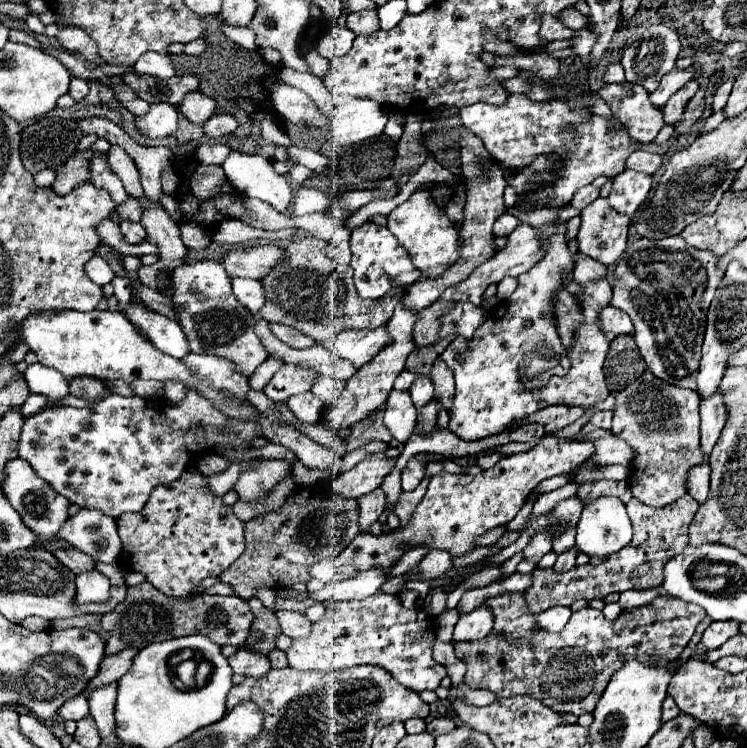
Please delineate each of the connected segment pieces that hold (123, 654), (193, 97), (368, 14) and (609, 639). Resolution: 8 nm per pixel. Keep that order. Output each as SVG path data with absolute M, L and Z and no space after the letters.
M124 649L124 651L120 651L120 653L108 655L108 657L100 663L100 671L98 671L98 675L88 683L84 695L88 695L88 691L92 691L92 689L96 689L96 687L102 687L102 685L108 685L108 683L118 681L118 679L132 667L132 659L134 659L136 653L138 653L138 649Z
M190 91L180 103L180 111L192 123L204 123L216 111L216 101L202 91Z
M376 9L358 11L358 13L348 13L346 25L348 25L348 29L352 29L356 35L378 31L378 15L376 15Z
M658 597L646 607L626 609L618 619L608 621L602 611L584 607L572 613L572 619L560 633L538 631L532 643L524 647L512 647L504 639L488 639L476 643L454 643L456 657L466 663L464 683L472 689L488 689L496 697L532 695L556 713L584 715L596 709L608 679L622 667L624 659L642 655L660 655L662 663L676 659L696 625L706 617L700 605L686 603L682 599Z

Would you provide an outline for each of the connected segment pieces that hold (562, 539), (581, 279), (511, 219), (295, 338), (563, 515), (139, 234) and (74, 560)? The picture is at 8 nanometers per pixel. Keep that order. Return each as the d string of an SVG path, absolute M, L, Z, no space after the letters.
M564 527L558 535L552 537L554 553L564 553L564 551L568 551L568 547L574 547L574 537L576 537L576 527L572 527L572 529Z
M574 255L576 257L576 269L574 269L574 281L576 283L590 283L592 279L598 281L600 277L608 277L608 267L602 263L596 263L594 259L584 259L584 255Z
M502 213L502 215L496 219L496 223L494 223L494 235L496 235L496 237L506 237L506 235L510 235L510 233L516 229L518 223L520 223L518 217L514 217L514 215L510 215L510 213Z
M270 323L270 331L272 331L282 343L286 343L286 345L292 347L292 349L306 349L306 347L312 347L312 345L314 345L312 339L308 339L308 337L302 335L300 331L290 329L290 327L286 327L286 325Z
M578 497L566 499L566 501L558 503L552 509L552 517L556 517L556 519L570 519L572 523L580 517L580 513L582 513L582 501Z
M122 221L120 223L120 233L122 233L126 243L142 243L144 241L144 227L140 223Z
M66 547L66 549L56 549L52 551L52 555L64 563L72 573L78 575L78 571L86 571L86 569L94 569L94 561L90 555L74 549L74 547Z

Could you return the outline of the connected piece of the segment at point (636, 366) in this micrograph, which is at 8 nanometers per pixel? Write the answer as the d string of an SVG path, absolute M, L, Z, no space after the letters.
M620 335L612 341L610 351L606 355L604 373L606 383L612 393L622 391L626 385L636 381L644 373L644 359L634 343L632 335Z

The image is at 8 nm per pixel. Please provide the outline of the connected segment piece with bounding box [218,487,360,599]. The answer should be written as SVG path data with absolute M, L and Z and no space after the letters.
M300 487L286 499L280 511L272 511L272 515L262 515L244 525L246 551L218 579L230 585L240 599L254 597L254 589L260 585L286 589L294 583L308 583L314 563L334 559L360 533L358 519L356 499L346 499L328 487Z

